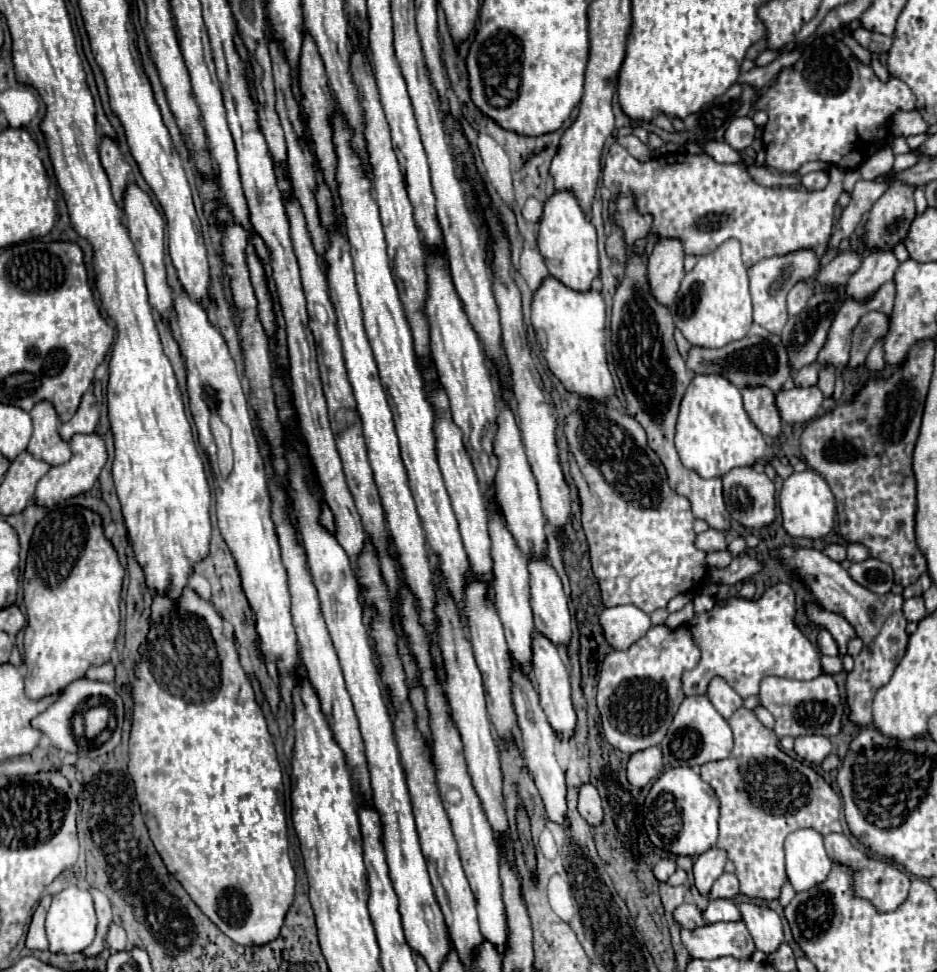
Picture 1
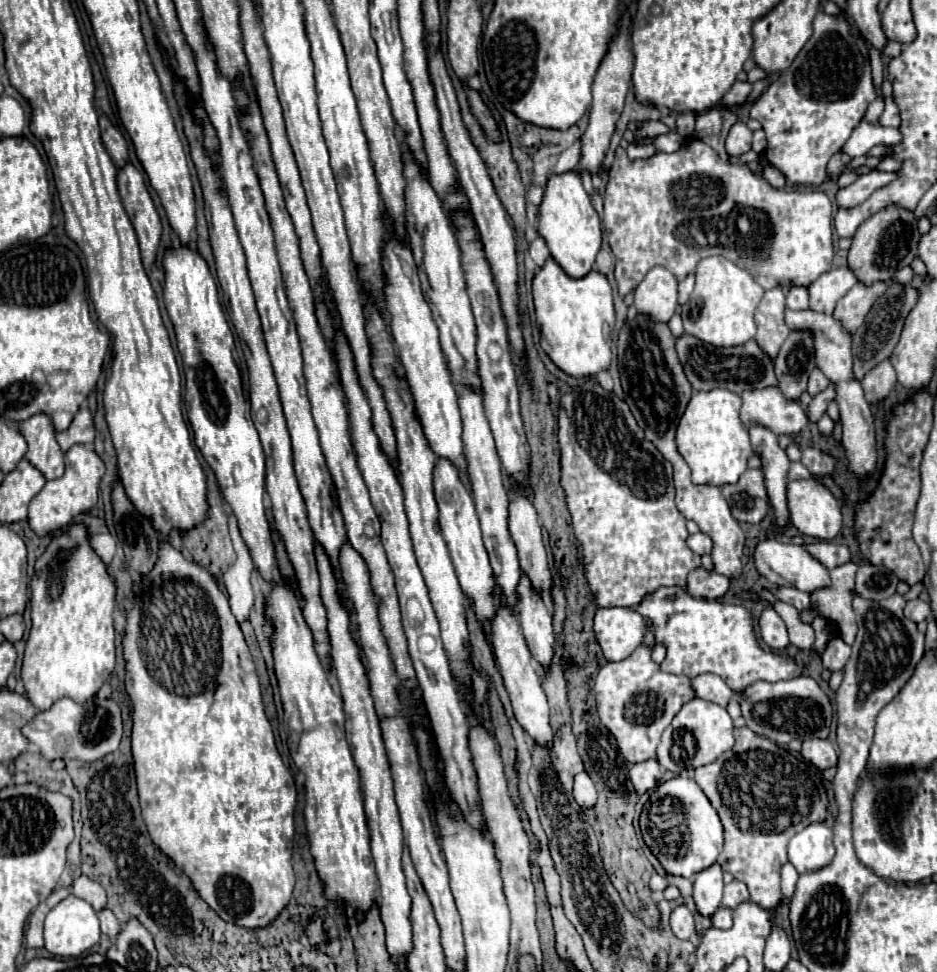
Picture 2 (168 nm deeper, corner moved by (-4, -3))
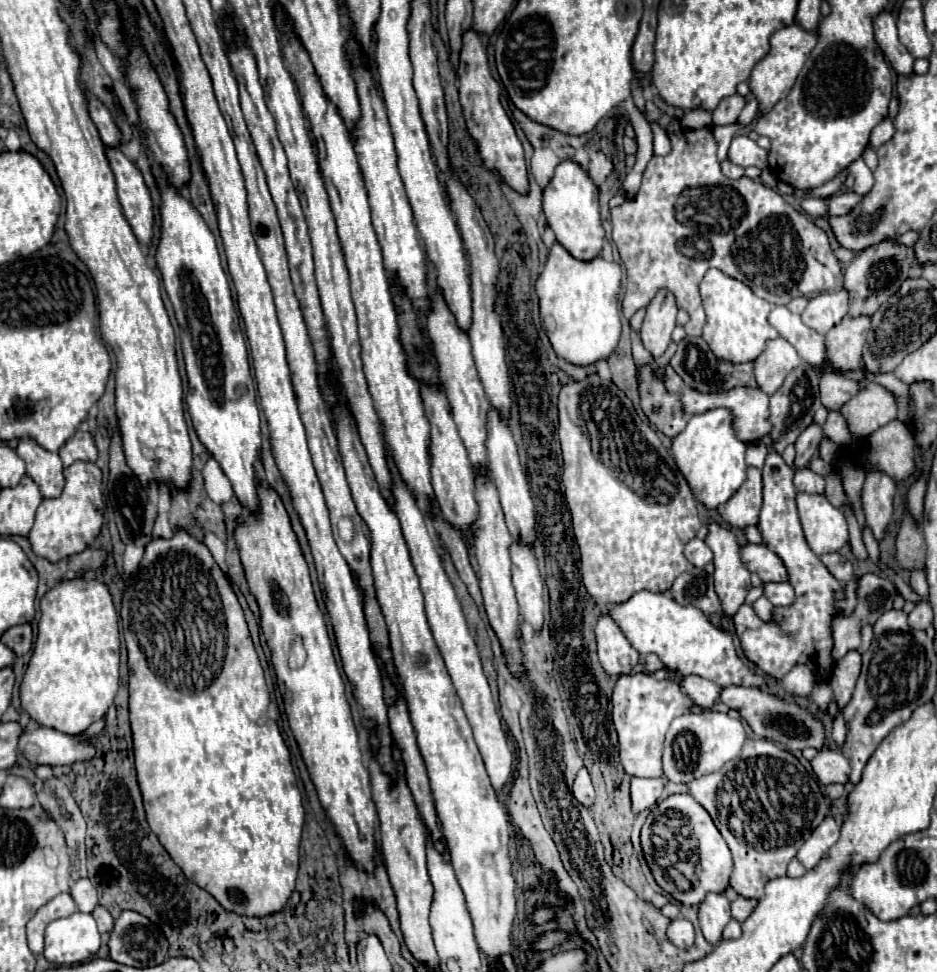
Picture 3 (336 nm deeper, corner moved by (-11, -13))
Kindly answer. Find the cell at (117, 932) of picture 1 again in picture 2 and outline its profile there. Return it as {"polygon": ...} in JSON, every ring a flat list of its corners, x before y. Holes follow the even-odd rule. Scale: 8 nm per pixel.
{"polygon":[[103,909,97,915,99,915,99,921,101,921,101,933,107,935,109,939,115,939,121,931,121,925,119,925,117,917,109,909]]}

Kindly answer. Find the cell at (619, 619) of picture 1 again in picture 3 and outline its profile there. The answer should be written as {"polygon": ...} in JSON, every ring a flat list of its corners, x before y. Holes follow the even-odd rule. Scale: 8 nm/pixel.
{"polygon":[[602,615,596,625,596,643,598,643,598,659,608,675,626,675,638,663,638,651,628,643,618,625]]}

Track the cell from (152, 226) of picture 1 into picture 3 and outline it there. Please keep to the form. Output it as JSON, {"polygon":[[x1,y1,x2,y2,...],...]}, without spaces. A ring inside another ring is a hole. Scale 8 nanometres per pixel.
{"polygon":[[106,147,106,157,114,171,122,213,140,245,148,245,152,239,154,213,150,191,142,179,142,173,130,159,126,159,120,147]]}

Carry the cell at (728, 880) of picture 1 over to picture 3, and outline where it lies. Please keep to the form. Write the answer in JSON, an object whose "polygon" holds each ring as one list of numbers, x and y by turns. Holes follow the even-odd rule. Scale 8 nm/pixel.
{"polygon":[[738,897,734,903,732,903,732,917,736,919,736,921,744,921,752,911,754,911,754,907,758,905,758,901,756,899,748,899,748,897]]}

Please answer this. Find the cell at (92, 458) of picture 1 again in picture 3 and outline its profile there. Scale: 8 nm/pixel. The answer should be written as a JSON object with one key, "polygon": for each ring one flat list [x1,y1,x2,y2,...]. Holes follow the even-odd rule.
{"polygon":[[76,461,68,469,64,469,64,491,56,499,44,499,36,511,36,523,28,535,30,547,36,555,48,559,50,563,58,563,66,557,82,553,86,547,94,543,100,535,104,517,104,499,102,499,102,471,94,463]]}

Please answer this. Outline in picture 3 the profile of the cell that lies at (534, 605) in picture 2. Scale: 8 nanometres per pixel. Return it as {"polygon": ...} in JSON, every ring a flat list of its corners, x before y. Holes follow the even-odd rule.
{"polygon":[[512,541,510,545,512,559,512,585,516,589,516,599,522,609,524,619,538,631,542,629,542,609,544,609,544,579,540,575,534,551,526,543]]}

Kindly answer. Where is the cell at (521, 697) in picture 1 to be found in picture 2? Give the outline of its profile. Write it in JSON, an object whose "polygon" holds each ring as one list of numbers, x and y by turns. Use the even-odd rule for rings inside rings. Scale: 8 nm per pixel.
{"polygon":[[499,607,497,617,493,619,493,625,491,625,491,647,493,647,493,655,499,665,505,689,511,697,517,723,525,729,525,733,533,739,535,745,549,751,553,747,553,729,549,723,547,697,545,697,545,691,541,685,541,675,539,675,539,671,533,663,533,657,525,645,525,637,521,633,519,621,517,621,517,615,513,613,513,609]]}

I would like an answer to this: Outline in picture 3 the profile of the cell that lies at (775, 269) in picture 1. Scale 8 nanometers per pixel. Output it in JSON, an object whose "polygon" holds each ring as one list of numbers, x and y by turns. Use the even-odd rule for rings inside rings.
{"polygon":[[778,337,774,341,768,341,764,353,754,361,754,375,758,387,766,395,774,395,782,387,786,375,798,365,800,357,786,339]]}

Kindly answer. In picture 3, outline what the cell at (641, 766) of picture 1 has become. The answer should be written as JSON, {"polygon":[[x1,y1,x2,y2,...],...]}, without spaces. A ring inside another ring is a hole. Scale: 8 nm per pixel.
{"polygon":[[632,777,630,781,630,799,632,799,632,811,640,813,646,809,654,809,658,797,662,795,664,779,642,779]]}

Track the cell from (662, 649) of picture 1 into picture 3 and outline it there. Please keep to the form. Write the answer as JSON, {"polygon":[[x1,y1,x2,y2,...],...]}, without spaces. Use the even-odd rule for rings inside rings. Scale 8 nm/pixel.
{"polygon":[[620,675,612,697,612,721,618,731,620,763,632,777,662,777,662,741,674,717,688,711,692,701,674,683,656,681,654,675]]}

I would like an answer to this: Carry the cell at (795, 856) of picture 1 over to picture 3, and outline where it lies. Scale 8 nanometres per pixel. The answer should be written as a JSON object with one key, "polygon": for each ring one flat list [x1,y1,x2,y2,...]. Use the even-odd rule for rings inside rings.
{"polygon":[[826,817,810,835,810,839,800,847,798,859,806,869,812,869,824,855,826,851,836,843,840,837,840,827,832,817]]}

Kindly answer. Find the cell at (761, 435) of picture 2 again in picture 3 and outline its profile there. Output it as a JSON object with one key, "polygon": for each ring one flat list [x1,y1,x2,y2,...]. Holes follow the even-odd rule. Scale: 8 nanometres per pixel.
{"polygon":[[768,453,764,463,764,503,758,529,762,533,764,545,774,551,788,569,788,583,792,585,796,599,792,605,774,607,770,621,758,619,750,605,742,605,734,615,734,627,746,659,766,675,782,679,792,667,808,665,816,681,826,681,834,669,832,619,838,615,834,593,844,591,844,585,830,575,820,557,812,553,804,539,794,501,796,489,792,485,792,477,794,469,788,467,780,455]]}

